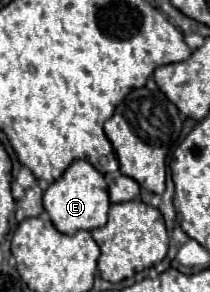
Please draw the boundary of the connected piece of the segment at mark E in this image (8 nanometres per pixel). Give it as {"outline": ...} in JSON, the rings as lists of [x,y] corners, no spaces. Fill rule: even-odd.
{"outline":[[[76,159],[64,171],[64,175],[44,191],[44,209],[50,215],[54,227],[66,235],[72,235],[80,229],[92,231],[104,227],[110,209],[108,183],[104,175],[98,169],[94,169],[86,159]]]}

